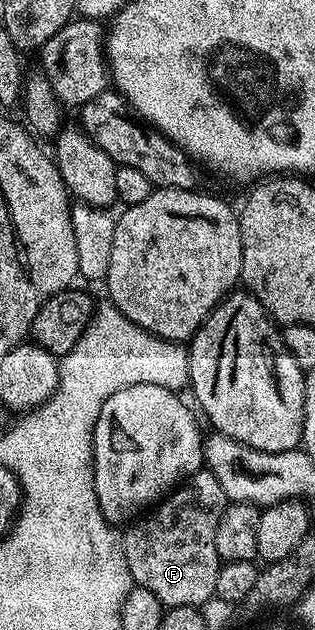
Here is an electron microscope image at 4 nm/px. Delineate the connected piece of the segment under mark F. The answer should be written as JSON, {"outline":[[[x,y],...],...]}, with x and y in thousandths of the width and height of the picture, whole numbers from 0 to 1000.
{"outline":[[[635,746],[578,763],[527,792],[495,798],[463,814],[470,819],[457,825],[432,824],[413,833],[419,838],[387,846],[390,878],[419,922],[444,933],[486,937],[486,943],[498,943],[498,949],[530,965],[562,962],[613,965],[644,962],[657,951],[673,951],[683,946],[689,911],[702,900],[683,867],[689,829],[702,829],[702,816],[724,798],[714,778],[702,778],[702,765],[689,765],[689,759],[670,749]]]}

